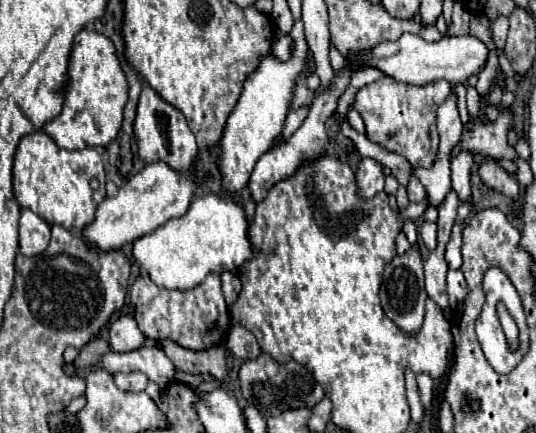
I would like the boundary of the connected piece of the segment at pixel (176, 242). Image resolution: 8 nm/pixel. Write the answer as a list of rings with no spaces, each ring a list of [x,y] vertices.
[[[195,195],[183,217],[169,219],[157,231],[139,237],[133,243],[133,255],[157,285],[185,291],[203,283],[209,273],[235,271],[245,261],[253,259],[257,251],[251,243],[249,227],[251,221],[247,219],[245,207],[233,197]]]

